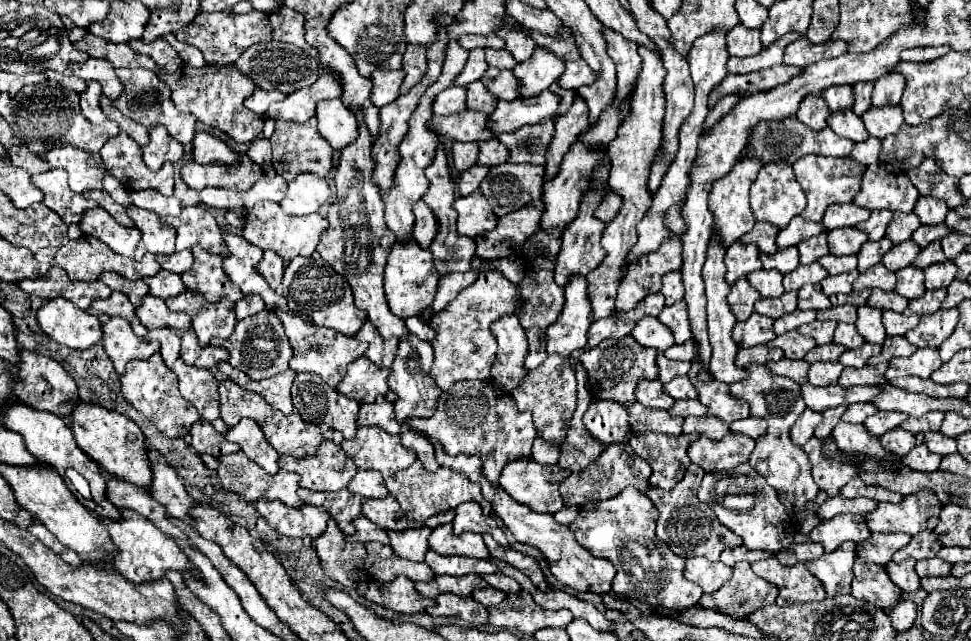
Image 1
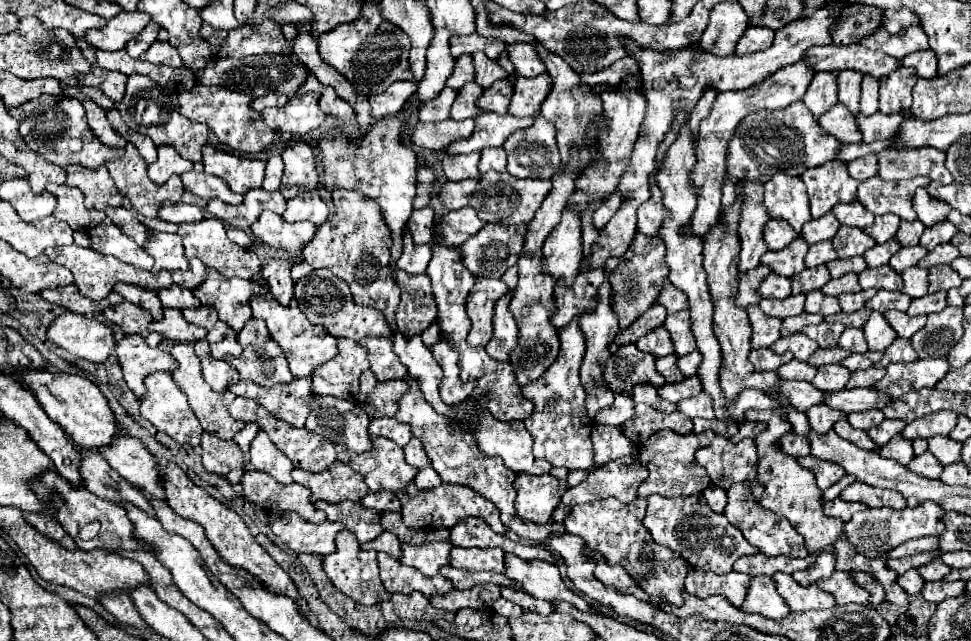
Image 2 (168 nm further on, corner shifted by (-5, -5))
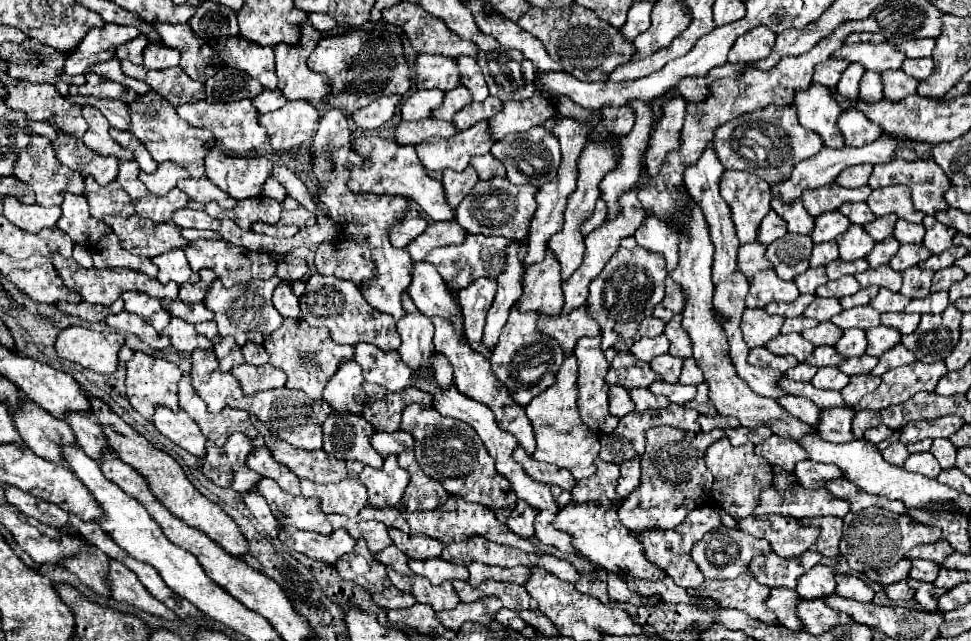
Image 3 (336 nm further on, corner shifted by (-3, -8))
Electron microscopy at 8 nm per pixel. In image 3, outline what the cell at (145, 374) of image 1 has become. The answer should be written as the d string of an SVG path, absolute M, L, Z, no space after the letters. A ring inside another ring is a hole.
M158 408L154 414L154 426L170 438L180 448L188 450L194 456L206 456L206 438L200 432L198 424L186 416L186 412L172 412L170 408Z

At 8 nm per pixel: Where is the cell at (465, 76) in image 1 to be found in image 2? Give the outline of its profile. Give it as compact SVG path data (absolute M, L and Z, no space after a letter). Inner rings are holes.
M472 55L458 57L456 59L456 69L454 69L452 77L448 79L448 87L460 89L460 87L464 87L466 83L470 83L474 79L476 79L476 75L474 75L474 65L472 65Z

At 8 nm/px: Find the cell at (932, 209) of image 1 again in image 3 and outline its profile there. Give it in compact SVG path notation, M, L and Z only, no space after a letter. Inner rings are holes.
M899 158L886 164L877 164L874 166L874 172L872 172L868 184L872 186L872 189L880 188L882 187L882 179L883 186L908 186L908 188L912 190L914 206L916 206L920 212L924 212L924 214L934 216L938 210L946 210L946 208L948 208L948 202L944 200L944 192L950 188L951 181L950 178L944 174L944 170L942 170L934 160L918 160L918 162L910 164L910 162Z

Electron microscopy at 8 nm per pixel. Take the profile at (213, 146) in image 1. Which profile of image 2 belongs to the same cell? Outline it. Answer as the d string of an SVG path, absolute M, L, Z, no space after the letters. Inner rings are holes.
M204 145L202 157L204 157L202 159L204 171L228 181L228 187L234 193L244 195L246 191L260 187L264 181L266 161L252 161L252 159L236 157L226 151L220 151L212 145Z

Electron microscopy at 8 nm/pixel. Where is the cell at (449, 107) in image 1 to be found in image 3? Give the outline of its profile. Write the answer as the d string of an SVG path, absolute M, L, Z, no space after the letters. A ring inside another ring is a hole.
M438 90L414 92L412 96L404 98L404 102L400 106L402 120L424 120L424 118L428 118L430 112L442 104L442 96L444 96L444 92L438 92Z

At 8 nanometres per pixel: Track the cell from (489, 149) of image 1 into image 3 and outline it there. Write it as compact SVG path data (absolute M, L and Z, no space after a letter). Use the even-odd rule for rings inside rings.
M492 154L474 156L470 160L470 166L474 166L480 180L492 180L492 178L504 178L506 176L506 168L502 168L502 162L496 160Z

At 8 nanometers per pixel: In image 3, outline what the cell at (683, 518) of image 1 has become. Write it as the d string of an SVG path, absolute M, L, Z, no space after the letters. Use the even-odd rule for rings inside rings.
M716 528L714 532L708 532L698 544L694 544L692 548L692 560L698 564L700 572L706 578L736 578L740 574L744 574L752 562L754 556L758 554L770 554L772 546L768 540L760 540L754 538L750 534L744 534L740 530L732 530L732 528Z

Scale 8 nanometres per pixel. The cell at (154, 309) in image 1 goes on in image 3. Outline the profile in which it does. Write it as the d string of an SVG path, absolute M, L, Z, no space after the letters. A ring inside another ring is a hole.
M172 318L170 324L162 330L164 336L170 336L172 340L172 346L180 352L194 352L194 350L212 350L214 348L214 342L200 336L194 326L186 324L184 320L178 320L178 318Z

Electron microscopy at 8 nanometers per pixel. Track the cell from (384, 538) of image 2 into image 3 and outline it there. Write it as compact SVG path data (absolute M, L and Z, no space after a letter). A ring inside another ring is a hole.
M392 544L390 548L384 548L382 552L374 554L374 558L376 558L380 564L384 564L386 568L394 568L396 572L402 572L402 574L406 574L406 576L412 574L412 572L410 572L410 566L408 566L408 556L406 556L404 552L400 552L394 544Z

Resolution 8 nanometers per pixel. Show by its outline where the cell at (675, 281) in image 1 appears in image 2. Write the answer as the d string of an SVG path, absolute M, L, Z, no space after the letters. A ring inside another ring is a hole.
M668 279L664 281L664 287L662 287L662 293L660 293L658 303L660 303L660 305L664 305L664 307L666 307L666 311L668 311L670 315L672 315L672 313L676 313L676 311L684 311L684 309L688 309L688 301L686 301L684 293L676 291L676 289L670 285L670 281L668 281Z

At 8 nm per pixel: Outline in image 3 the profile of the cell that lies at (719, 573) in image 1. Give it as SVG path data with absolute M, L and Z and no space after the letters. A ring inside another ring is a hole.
M744 572L734 580L704 580L692 594L698 598L712 598L722 608L744 610L762 622L778 624L776 614L768 612L764 604L770 596L770 588L760 584L752 572Z

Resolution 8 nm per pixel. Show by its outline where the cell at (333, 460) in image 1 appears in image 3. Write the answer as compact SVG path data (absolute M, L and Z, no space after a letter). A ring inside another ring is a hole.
M346 478L334 484L314 484L302 480L302 496L318 496L324 514L356 516L366 506L366 488L356 478Z

